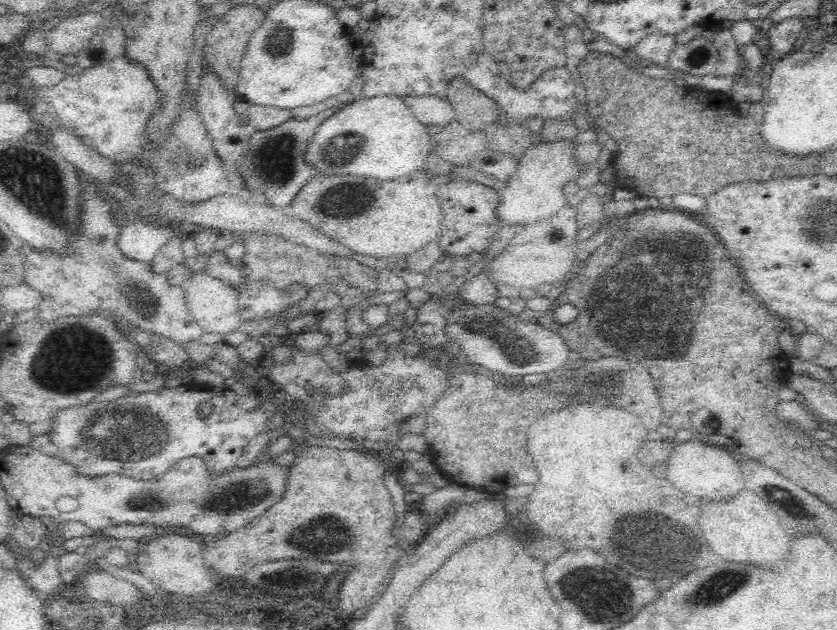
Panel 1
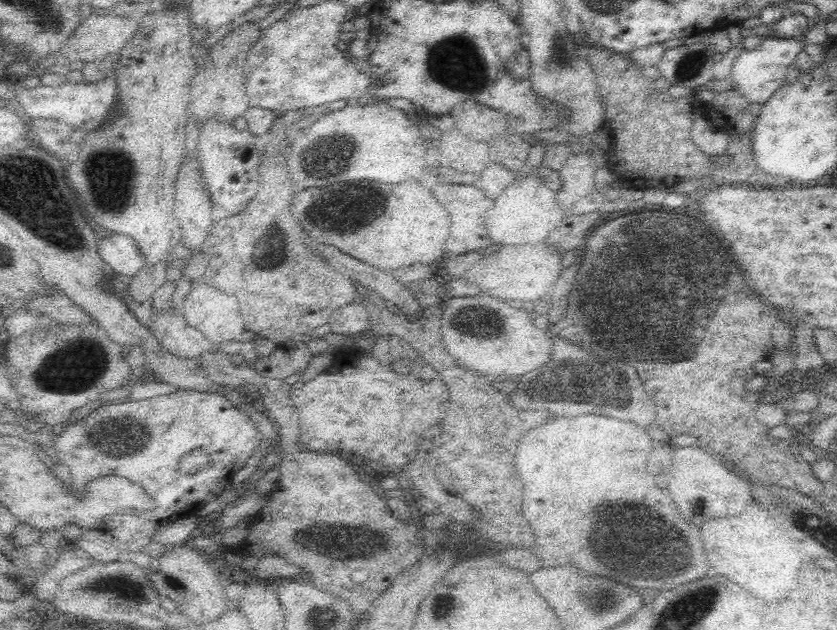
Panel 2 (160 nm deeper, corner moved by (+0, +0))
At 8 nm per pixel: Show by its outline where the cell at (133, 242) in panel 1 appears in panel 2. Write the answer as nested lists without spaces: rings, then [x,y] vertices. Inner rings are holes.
[[[110,234],[108,238],[102,238],[98,242],[98,254],[114,274],[125,279],[144,267],[138,245],[128,236]]]

